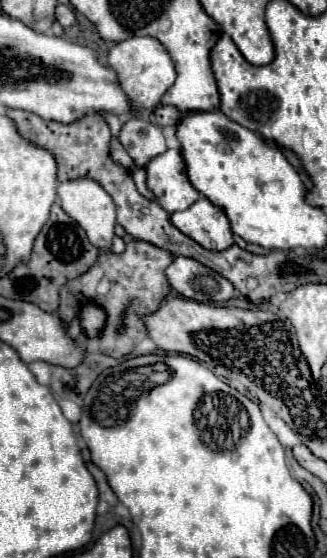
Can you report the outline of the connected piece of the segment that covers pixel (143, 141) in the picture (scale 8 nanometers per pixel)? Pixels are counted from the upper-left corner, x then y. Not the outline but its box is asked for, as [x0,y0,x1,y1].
[119,117,167,167]

